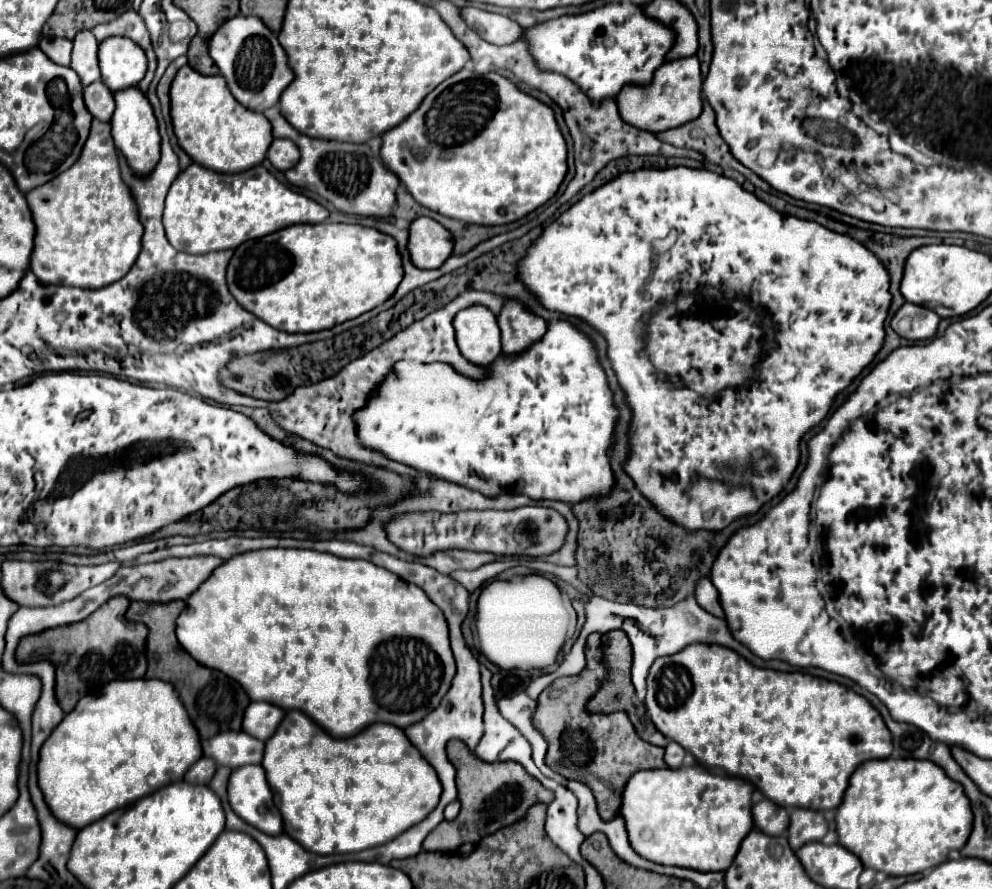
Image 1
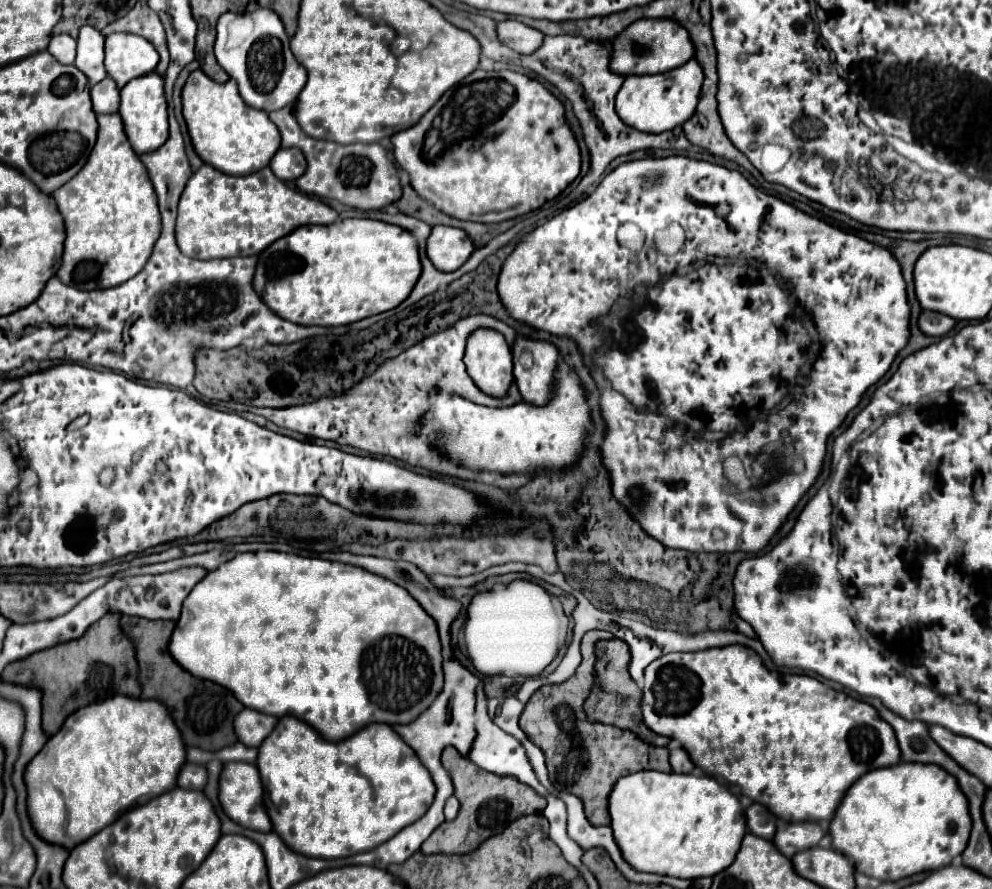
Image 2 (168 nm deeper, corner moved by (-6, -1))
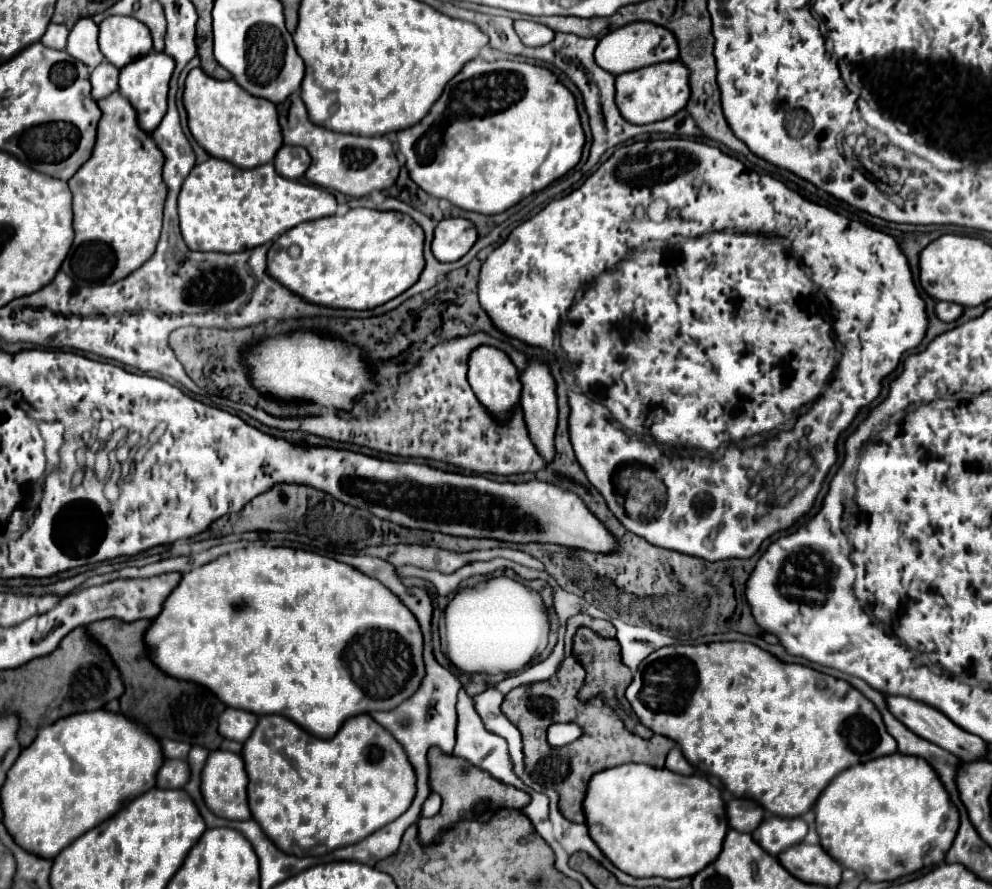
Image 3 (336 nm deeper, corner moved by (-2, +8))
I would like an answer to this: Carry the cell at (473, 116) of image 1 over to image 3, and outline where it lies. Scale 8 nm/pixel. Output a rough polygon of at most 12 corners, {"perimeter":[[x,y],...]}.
{"perimeter":[[468,62],[396,132],[430,196],[500,214],[582,156],[576,100]]}

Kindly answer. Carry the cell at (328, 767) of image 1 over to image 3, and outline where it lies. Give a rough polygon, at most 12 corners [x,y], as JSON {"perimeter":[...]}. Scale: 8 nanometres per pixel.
{"perimeter":[[370,714],[244,742],[254,820],[322,856],[396,820],[416,776]]}

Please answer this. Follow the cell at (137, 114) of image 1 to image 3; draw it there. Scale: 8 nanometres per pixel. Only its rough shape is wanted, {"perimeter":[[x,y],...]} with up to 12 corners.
{"perimeter":[[150,52],[120,70],[120,94],[138,126],[152,132],[166,114],[174,60]]}

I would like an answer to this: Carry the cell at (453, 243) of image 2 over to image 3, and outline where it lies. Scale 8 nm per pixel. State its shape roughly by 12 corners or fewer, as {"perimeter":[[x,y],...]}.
{"perimeter":[[464,218],[440,220],[434,258],[456,262],[478,238]]}

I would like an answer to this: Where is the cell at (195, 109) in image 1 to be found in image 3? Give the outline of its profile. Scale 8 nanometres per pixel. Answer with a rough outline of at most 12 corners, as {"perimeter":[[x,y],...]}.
{"perimeter":[[194,68],[182,102],[194,140],[238,168],[282,146],[276,106]]}

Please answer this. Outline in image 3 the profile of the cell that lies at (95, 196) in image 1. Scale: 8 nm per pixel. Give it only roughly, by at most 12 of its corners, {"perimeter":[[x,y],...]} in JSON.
{"perimeter":[[98,100],[68,180],[62,272],[112,284],[156,248],[162,152],[130,102]]}

